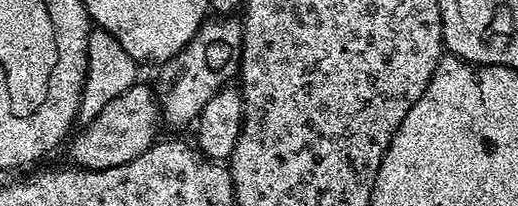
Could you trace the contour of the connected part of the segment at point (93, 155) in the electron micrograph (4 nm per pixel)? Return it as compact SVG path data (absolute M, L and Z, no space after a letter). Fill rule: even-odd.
M135 83L132 87L128 87L128 91L116 95L116 99L112 99L112 103L108 103L100 111L100 115L96 115L96 119L89 121L85 127L82 127L82 130L79 128L69 138L65 149L67 148L66 153L70 156L71 166L80 169L120 167L144 155L152 148L159 136L160 110L153 88L149 84L142 84Z

